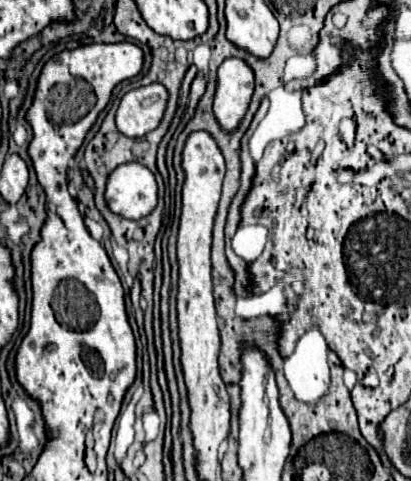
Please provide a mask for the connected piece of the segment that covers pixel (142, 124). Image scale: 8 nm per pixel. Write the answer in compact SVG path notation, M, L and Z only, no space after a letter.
M149 84L127 92L117 108L117 128L129 138L139 138L155 130L167 108L169 92L163 84Z

